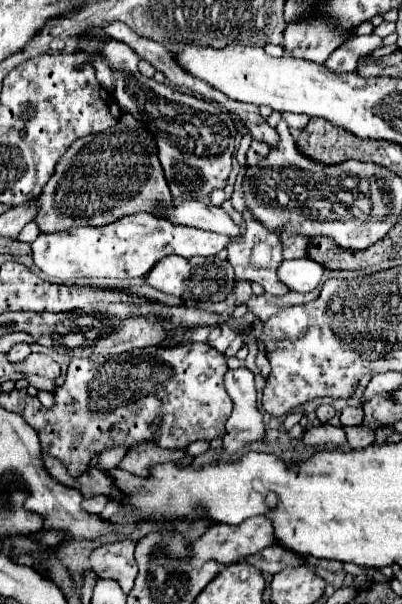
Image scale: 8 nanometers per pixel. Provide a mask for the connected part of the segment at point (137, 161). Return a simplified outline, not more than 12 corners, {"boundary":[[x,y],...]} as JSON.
{"boundary":[[130,114],[68,148],[38,228],[170,206],[154,136]]}

